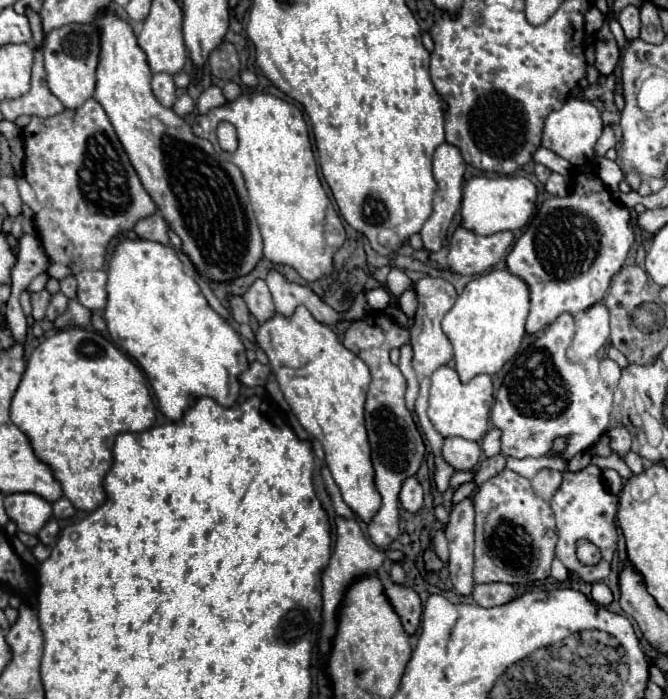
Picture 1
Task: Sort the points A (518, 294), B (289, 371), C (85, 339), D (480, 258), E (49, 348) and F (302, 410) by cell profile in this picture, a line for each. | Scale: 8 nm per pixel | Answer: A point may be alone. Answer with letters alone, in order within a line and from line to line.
A
B F
C E
D

